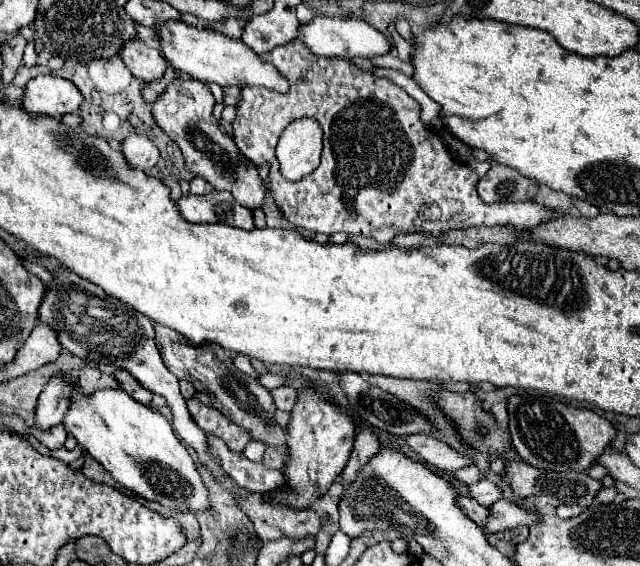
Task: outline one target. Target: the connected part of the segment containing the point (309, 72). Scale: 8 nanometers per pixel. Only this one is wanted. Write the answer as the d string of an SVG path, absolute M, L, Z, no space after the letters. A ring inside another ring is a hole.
M299 39L275 47L275 51L263 53L263 61L271 63L289 83L287 93L279 93L265 87L241 87L241 99L237 103L237 117L233 121L233 139L243 157L247 157L255 167L269 163L269 191L281 215L295 227L303 227L315 233L349 233L371 237L385 245L399 233L431 233L443 235L451 229L467 229L477 225L503 225L513 229L533 227L553 217L551 209L537 205L533 201L525 203L493 203L487 205L477 193L479 177L465 163L451 157L443 141L431 133L419 119L419 103L411 99L401 87L387 79L377 79L371 71L357 69L347 59L319 57L311 55ZM311 117L323 129L323 153L317 171L301 179L299 183L287 183L279 173L279 163L275 159L275 145L283 129L295 119Z

